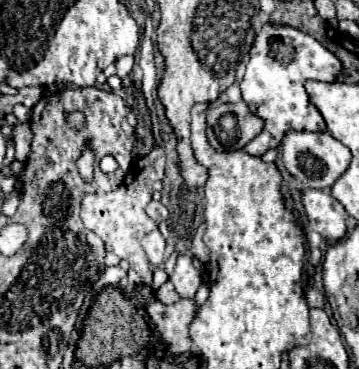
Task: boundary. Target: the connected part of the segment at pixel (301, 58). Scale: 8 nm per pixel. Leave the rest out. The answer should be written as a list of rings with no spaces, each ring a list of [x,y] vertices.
[[[266,22],[254,38],[254,44],[250,48],[250,60],[246,64],[244,78],[240,80],[242,100],[250,106],[250,110],[256,116],[264,120],[264,130],[244,150],[252,156],[262,156],[266,150],[278,148],[280,140],[284,138],[284,132],[288,130],[324,132],[324,118],[320,116],[318,108],[310,102],[304,82],[336,82],[340,74],[342,62],[316,38],[292,26]]]

